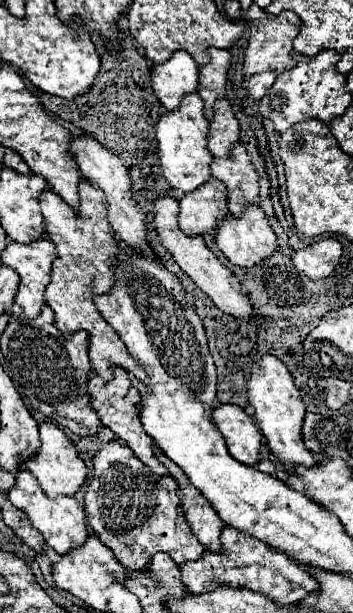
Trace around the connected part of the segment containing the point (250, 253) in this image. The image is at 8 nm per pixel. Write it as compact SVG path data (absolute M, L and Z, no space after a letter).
M248 205L248 207L244 207L244 215L240 219L226 217L220 223L220 227L216 231L216 245L228 257L228 261L232 265L254 267L258 263L262 263L264 259L268 259L268 255L276 253L276 235L272 231L264 211L256 205Z

